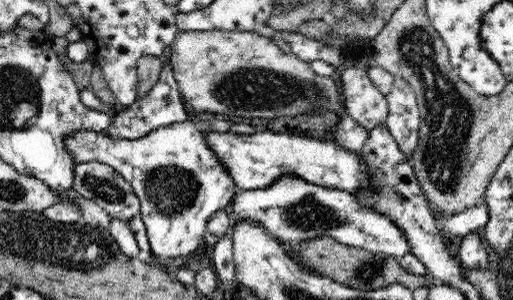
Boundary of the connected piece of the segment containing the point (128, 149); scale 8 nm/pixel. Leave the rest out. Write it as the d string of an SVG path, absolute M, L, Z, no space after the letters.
M182 121L172 123L136 139L116 139L102 131L74 131L64 138L64 145L75 163L92 161L104 163L116 170L132 185L141 205L140 216L147 229L151 253L158 257L186 257L198 249L205 235L205 225L210 216L230 205L236 197L236 184L217 155L206 145L198 123Z

